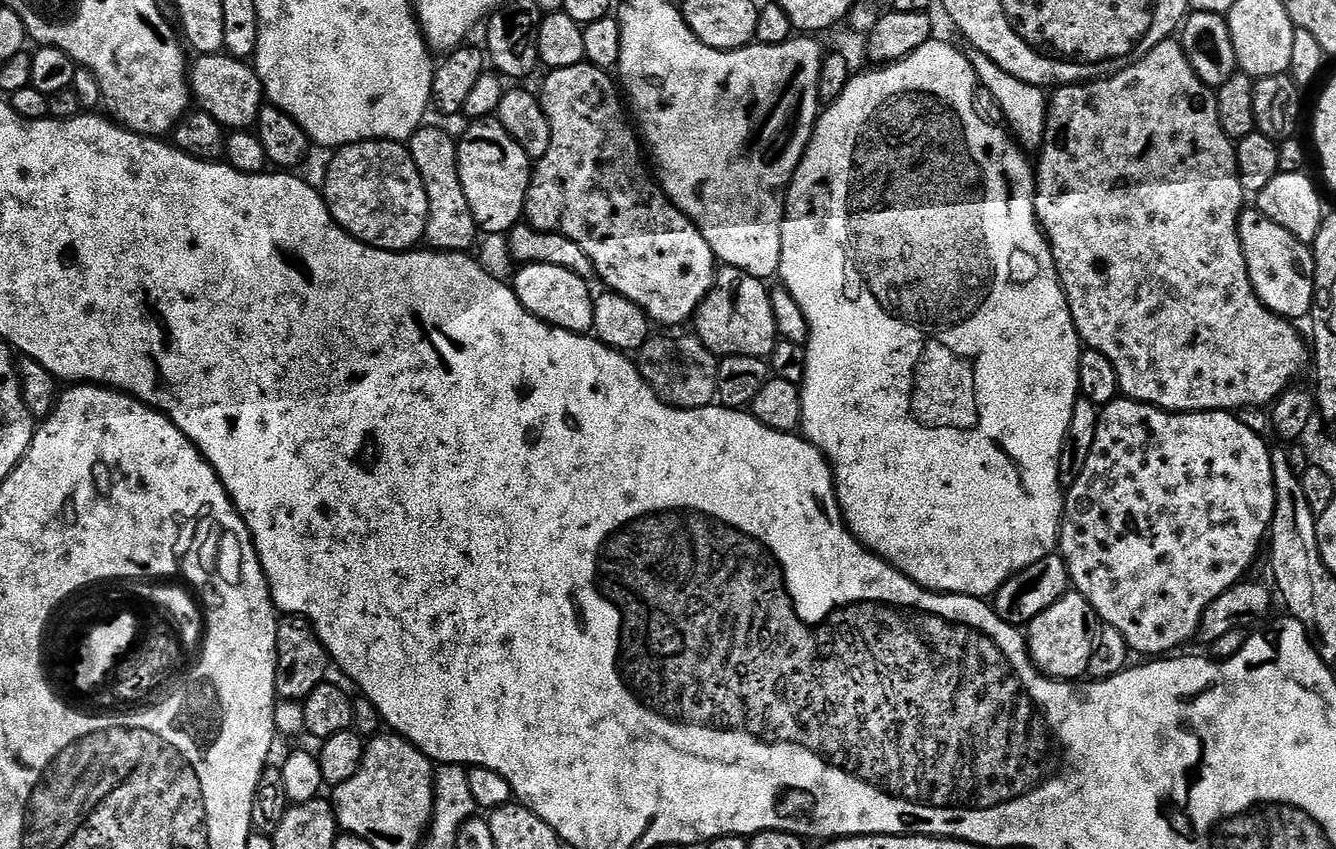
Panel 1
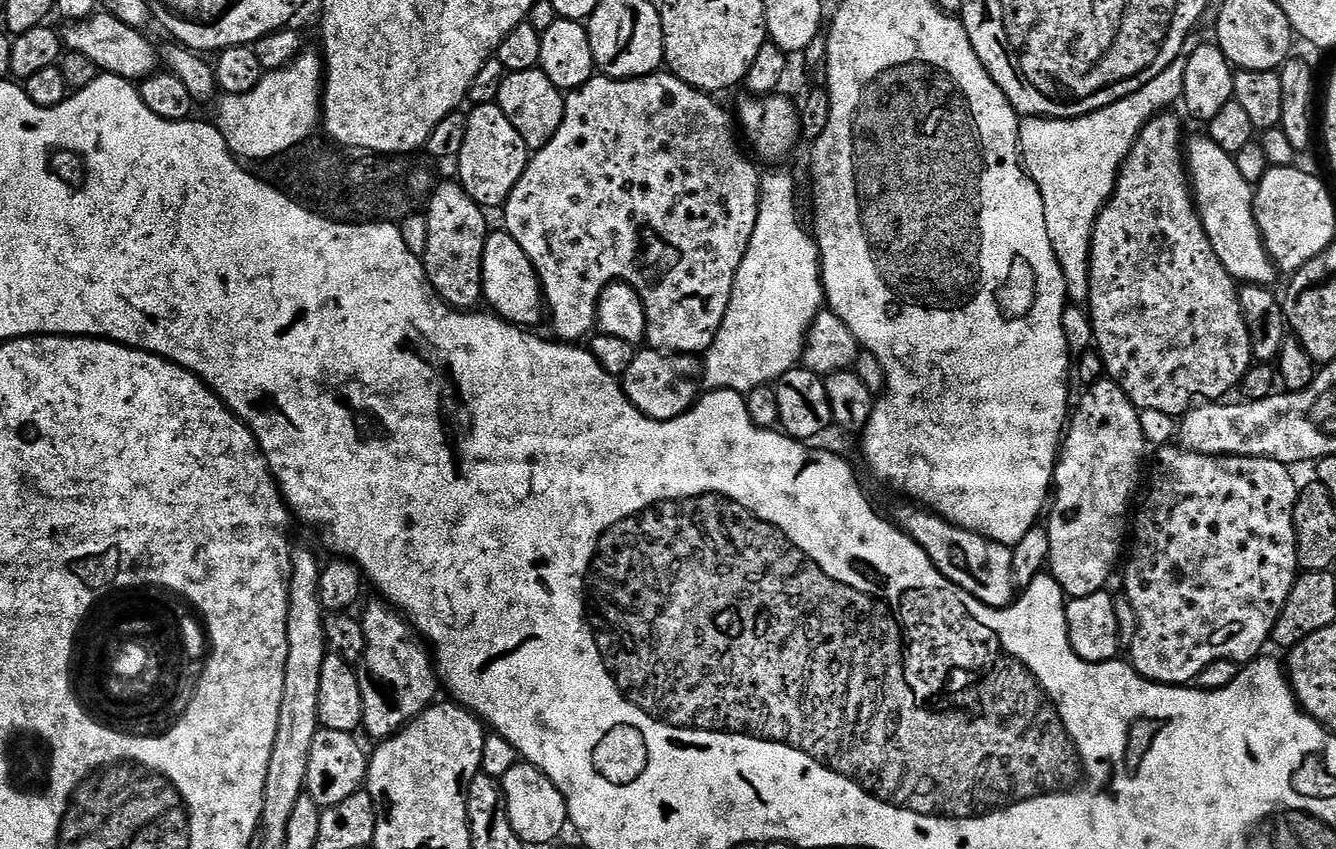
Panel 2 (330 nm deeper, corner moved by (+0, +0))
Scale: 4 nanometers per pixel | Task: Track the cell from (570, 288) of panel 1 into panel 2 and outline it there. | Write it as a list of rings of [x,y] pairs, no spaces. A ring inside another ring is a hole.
[[[494,231],[487,237],[484,257],[481,260],[481,278],[483,280],[483,299],[488,299],[487,307],[501,320],[507,320],[517,326],[536,326],[540,320],[540,311],[546,305],[542,299],[540,280],[536,277],[536,267],[526,258],[522,246],[514,242],[509,232]]]

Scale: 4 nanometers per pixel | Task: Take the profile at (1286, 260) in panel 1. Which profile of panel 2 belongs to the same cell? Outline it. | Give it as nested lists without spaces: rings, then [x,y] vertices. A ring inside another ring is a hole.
[[[1206,134],[1196,136],[1186,144],[1186,171],[1192,195],[1196,201],[1196,211],[1214,246],[1214,254],[1226,266],[1233,280],[1247,284],[1272,286],[1278,277],[1278,269],[1272,257],[1264,249],[1260,228],[1252,209],[1253,185],[1238,172],[1233,153],[1222,150]]]

